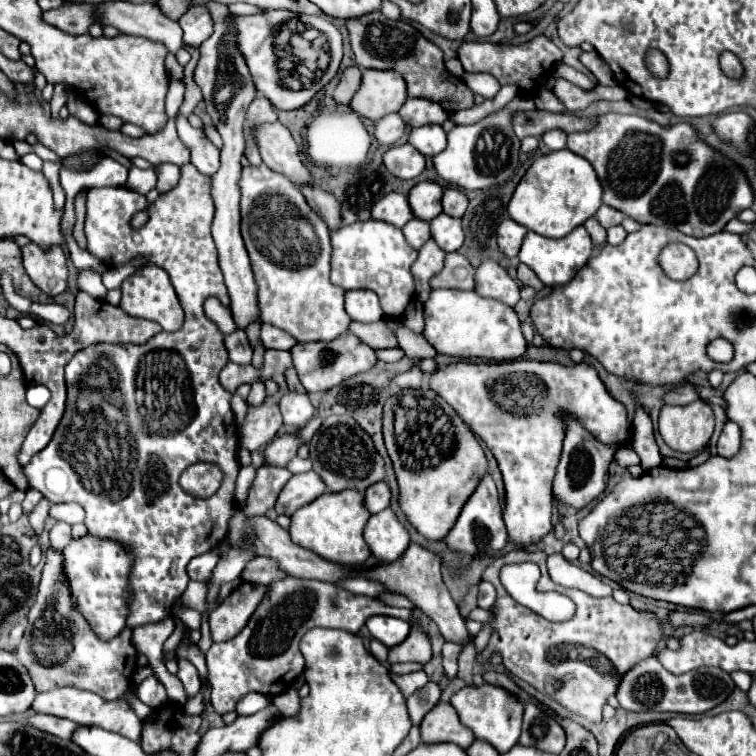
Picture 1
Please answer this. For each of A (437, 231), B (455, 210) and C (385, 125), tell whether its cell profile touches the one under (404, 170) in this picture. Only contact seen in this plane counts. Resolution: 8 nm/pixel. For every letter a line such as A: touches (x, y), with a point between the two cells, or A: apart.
A: apart
B: apart
C: touches (395, 144)

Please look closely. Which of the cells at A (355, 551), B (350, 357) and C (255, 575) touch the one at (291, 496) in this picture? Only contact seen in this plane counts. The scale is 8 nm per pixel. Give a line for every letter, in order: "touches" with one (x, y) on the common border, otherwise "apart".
A: touches (307, 504)
B: apart
C: apart

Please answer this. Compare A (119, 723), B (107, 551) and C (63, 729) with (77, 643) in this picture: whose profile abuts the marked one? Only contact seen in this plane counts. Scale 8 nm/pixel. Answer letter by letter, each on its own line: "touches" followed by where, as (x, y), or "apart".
A: touches (96, 693)
B: touches (79, 610)
C: apart

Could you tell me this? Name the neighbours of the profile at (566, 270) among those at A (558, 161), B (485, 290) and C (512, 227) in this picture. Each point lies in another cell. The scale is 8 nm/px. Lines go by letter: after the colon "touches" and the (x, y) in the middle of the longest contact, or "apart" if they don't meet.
A: touches (554, 237)
B: apart
C: touches (522, 243)

